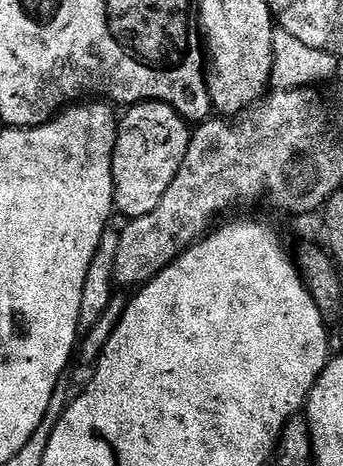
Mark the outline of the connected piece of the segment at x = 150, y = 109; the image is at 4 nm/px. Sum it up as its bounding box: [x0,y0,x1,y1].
[114,101,192,219]

